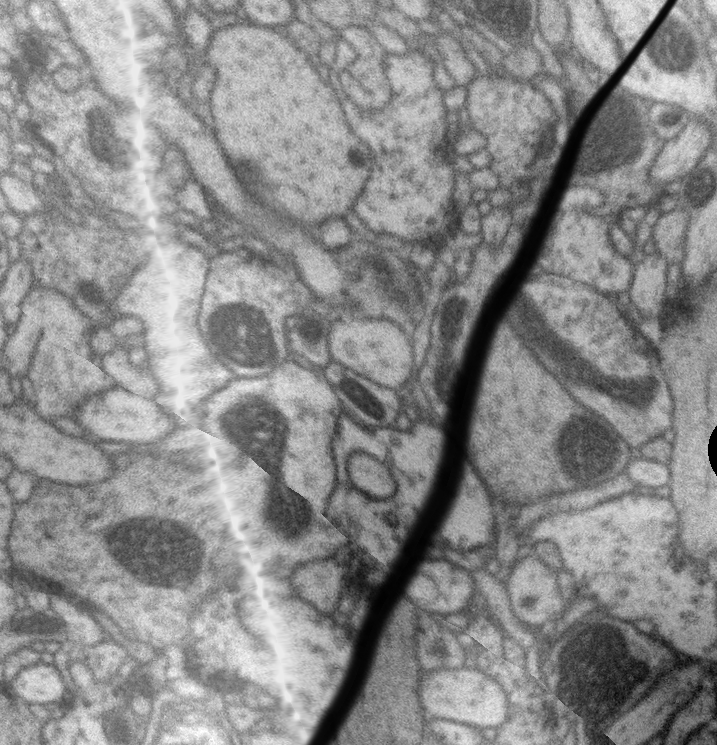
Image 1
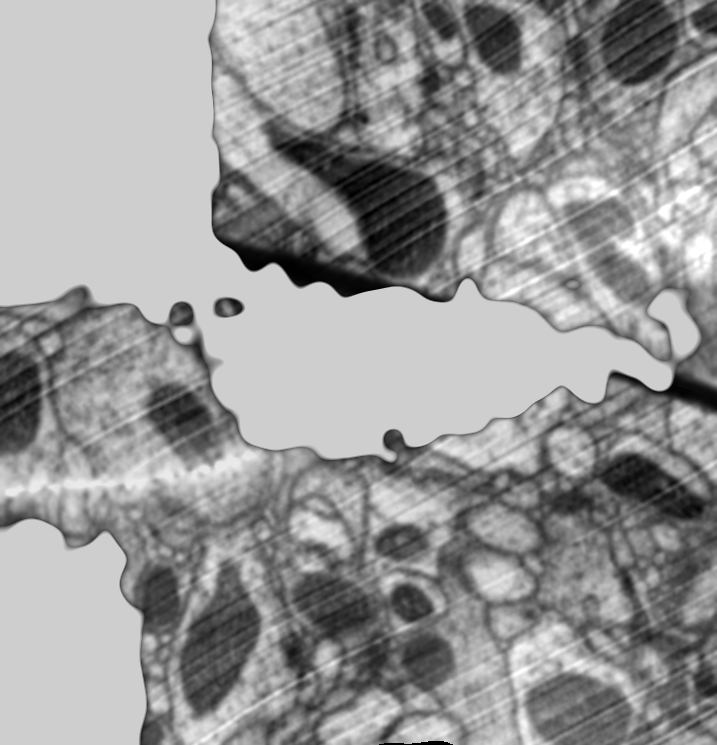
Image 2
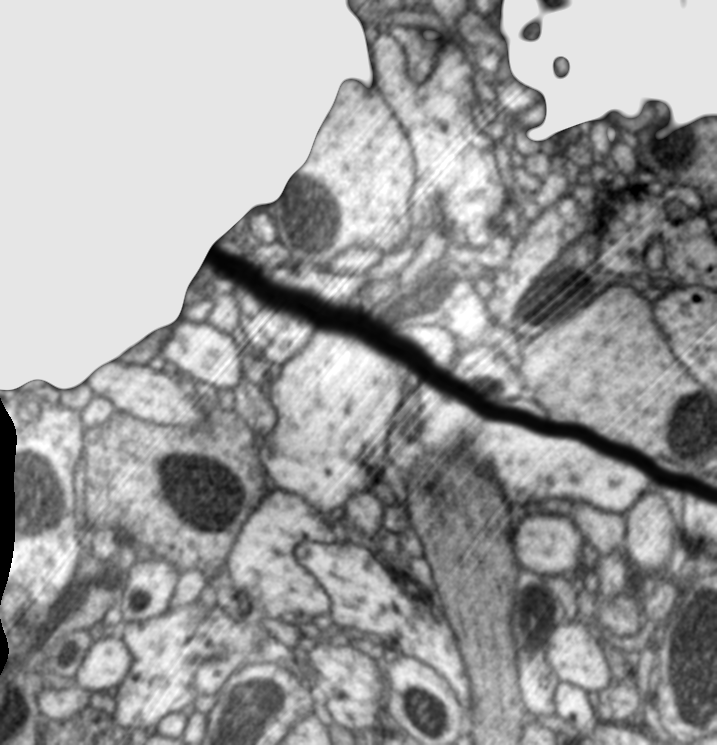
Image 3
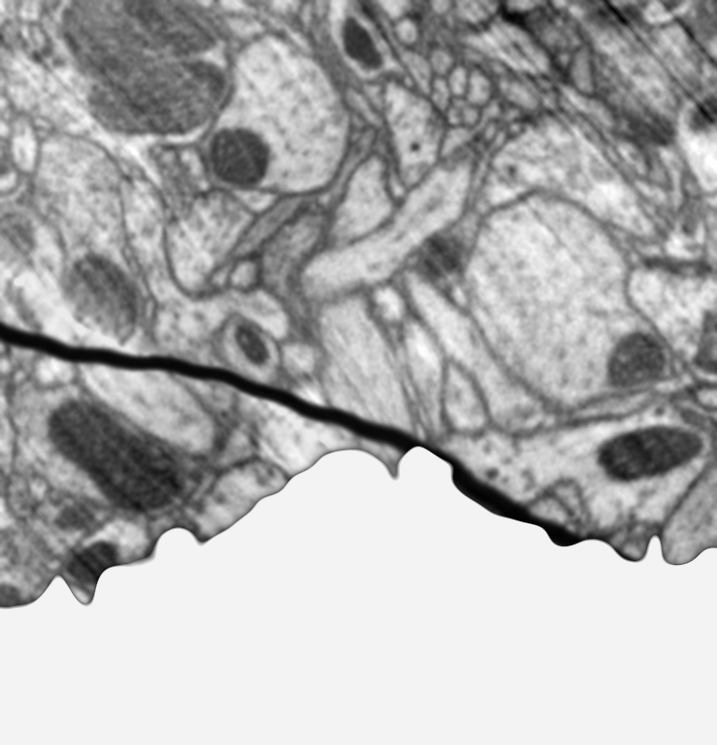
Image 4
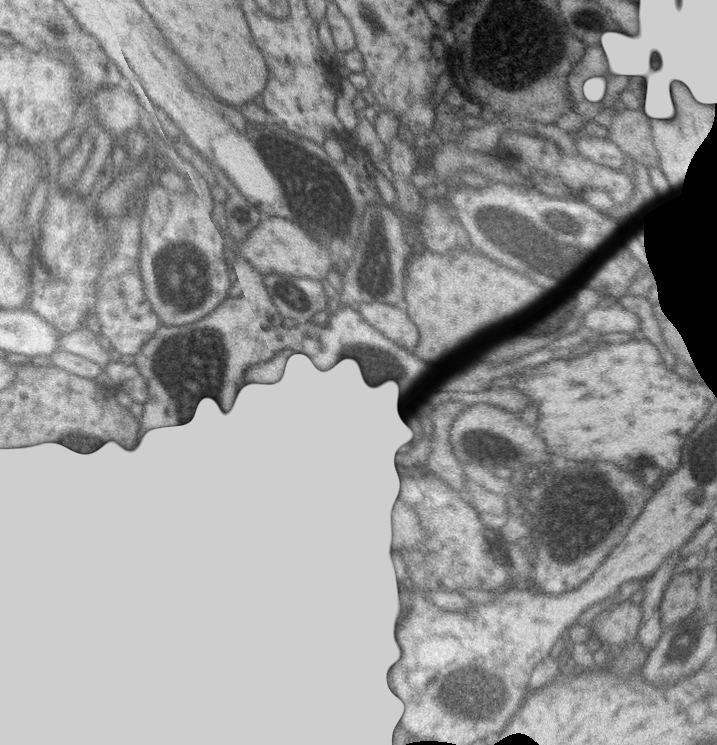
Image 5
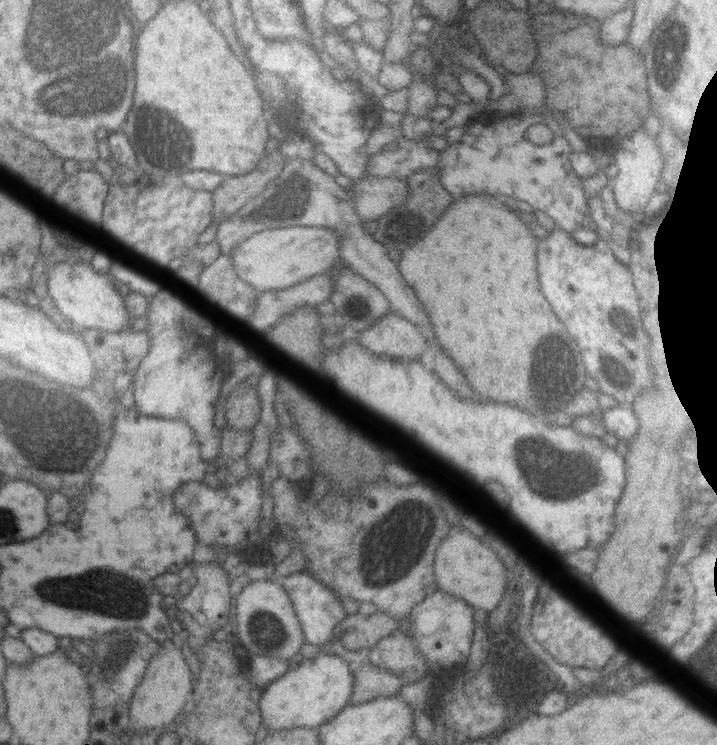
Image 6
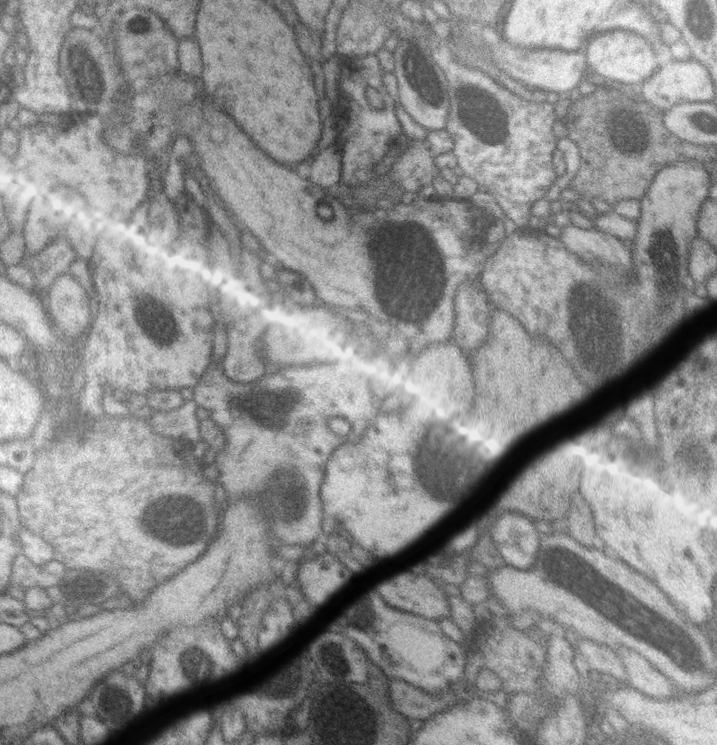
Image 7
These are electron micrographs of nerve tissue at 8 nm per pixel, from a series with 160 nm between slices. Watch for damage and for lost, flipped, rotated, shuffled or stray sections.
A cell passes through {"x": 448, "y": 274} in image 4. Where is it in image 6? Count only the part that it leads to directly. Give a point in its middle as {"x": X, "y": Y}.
{"x": 404, "y": 226}

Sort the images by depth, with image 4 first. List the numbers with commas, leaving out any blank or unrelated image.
4, 6, 3, 1, 5, 2, 7

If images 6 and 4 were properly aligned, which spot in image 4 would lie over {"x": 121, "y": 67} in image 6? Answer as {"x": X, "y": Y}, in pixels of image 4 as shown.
{"x": 193, "y": 85}

